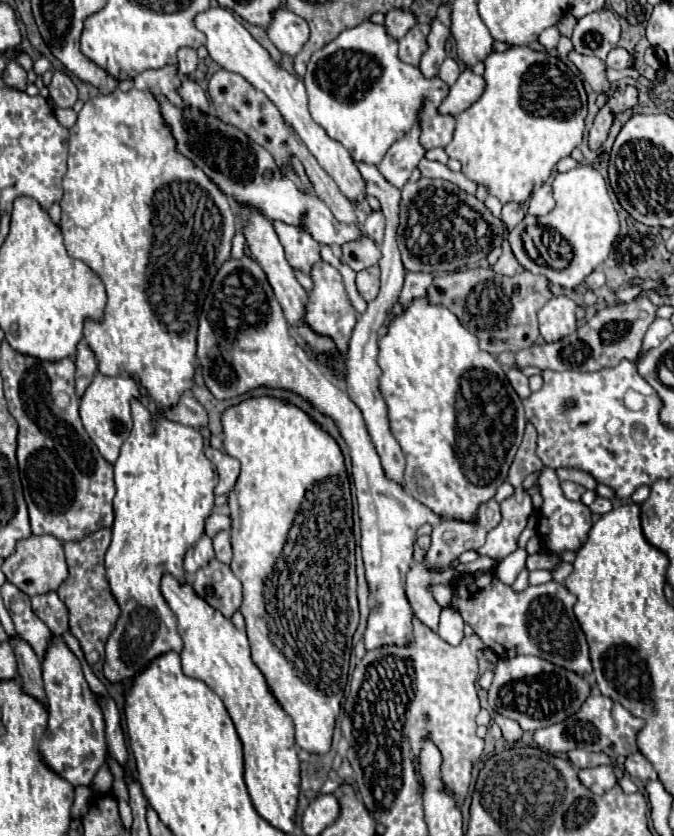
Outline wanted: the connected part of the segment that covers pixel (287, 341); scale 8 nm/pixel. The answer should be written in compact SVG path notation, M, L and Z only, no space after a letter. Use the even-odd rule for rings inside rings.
M230 258L216 272L200 316L198 360L206 386L220 400L240 396L256 386L284 388L308 398L322 414L334 418L352 454L352 476L356 482L358 514L362 526L360 548L366 564L370 594L376 598L376 608L370 612L364 632L366 650L374 650L386 644L408 644L412 634L410 620L414 612L406 600L404 584L406 572L412 564L416 530L426 522L442 522L442 516L430 512L430 508L414 500L408 492L384 476L380 458L362 420L362 412L346 394L344 384L336 384L332 378L328 378L324 368L316 360L312 362L306 350L296 342L288 320L284 318L282 308L272 292L272 286L268 284L268 278L264 278L264 270L254 258Z

